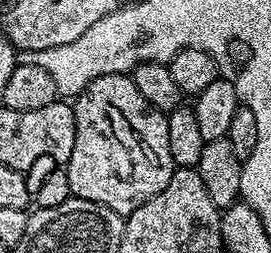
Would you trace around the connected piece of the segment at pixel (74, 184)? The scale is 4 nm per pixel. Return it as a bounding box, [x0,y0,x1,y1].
[64,72,176,218]

